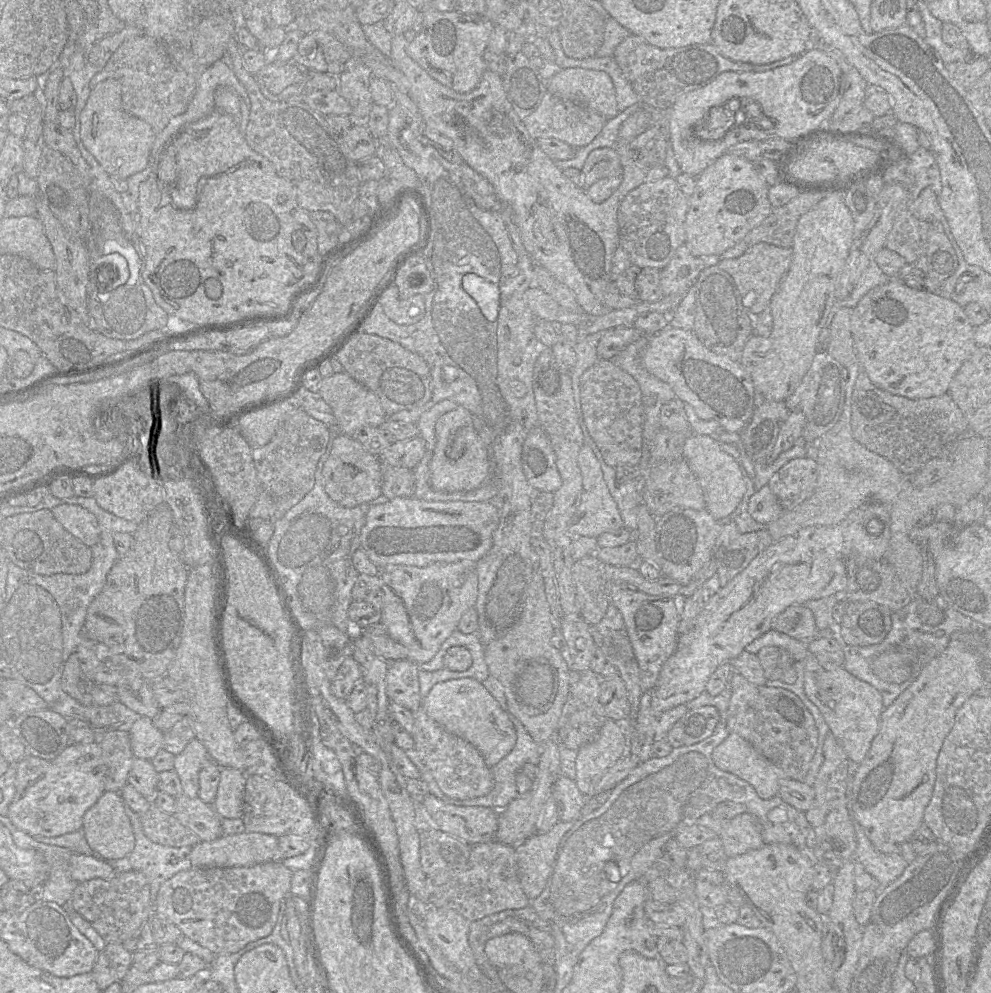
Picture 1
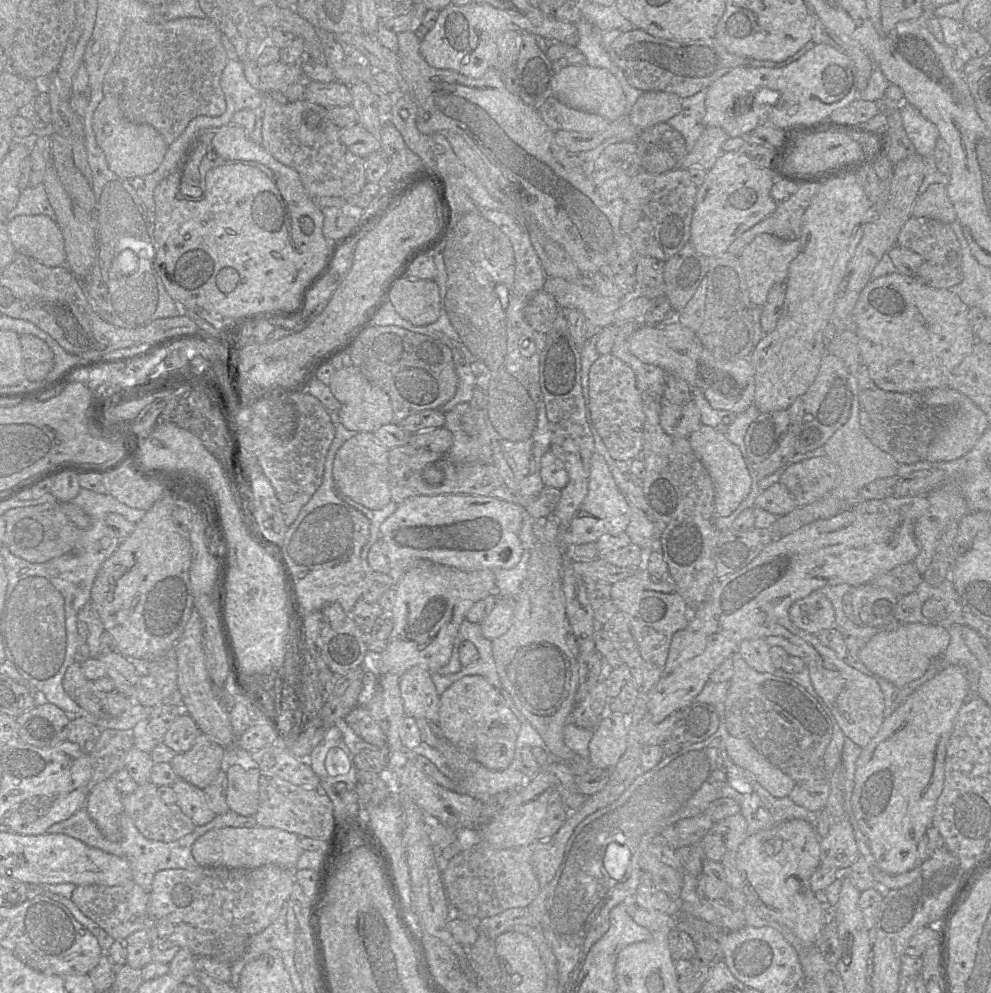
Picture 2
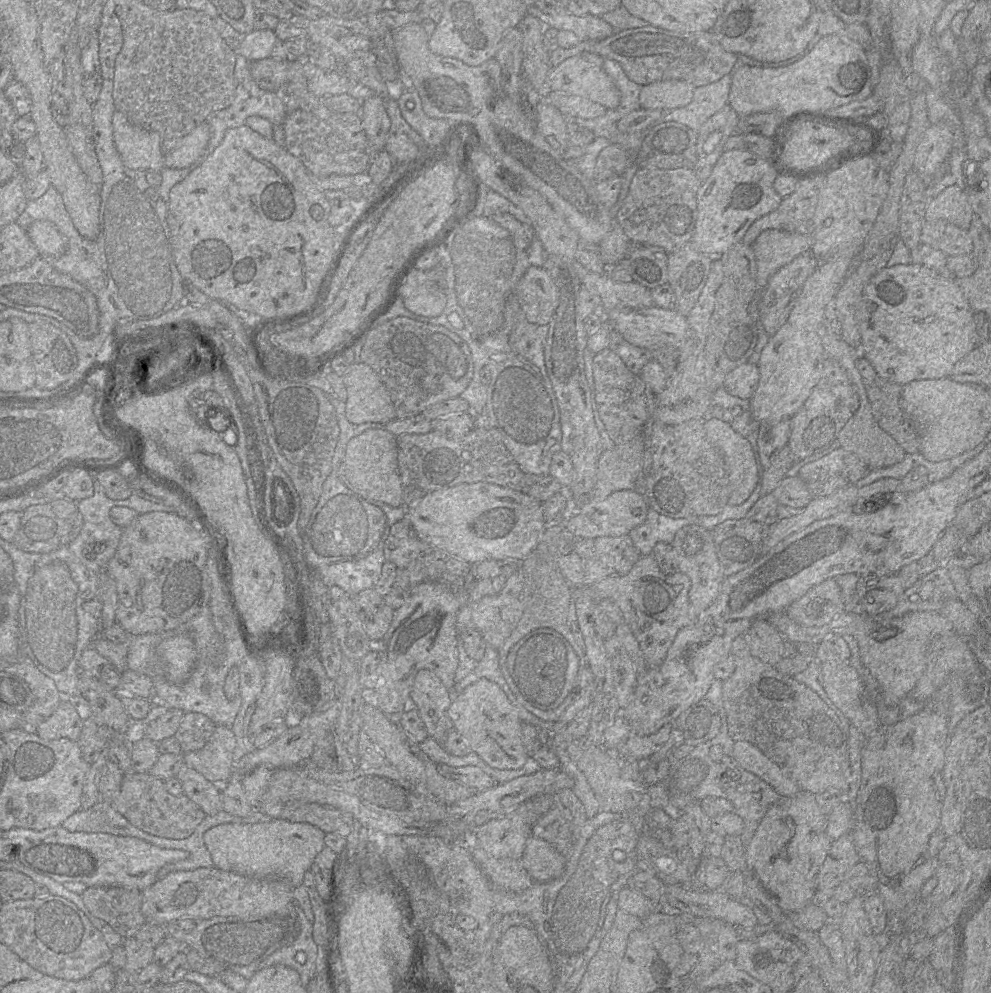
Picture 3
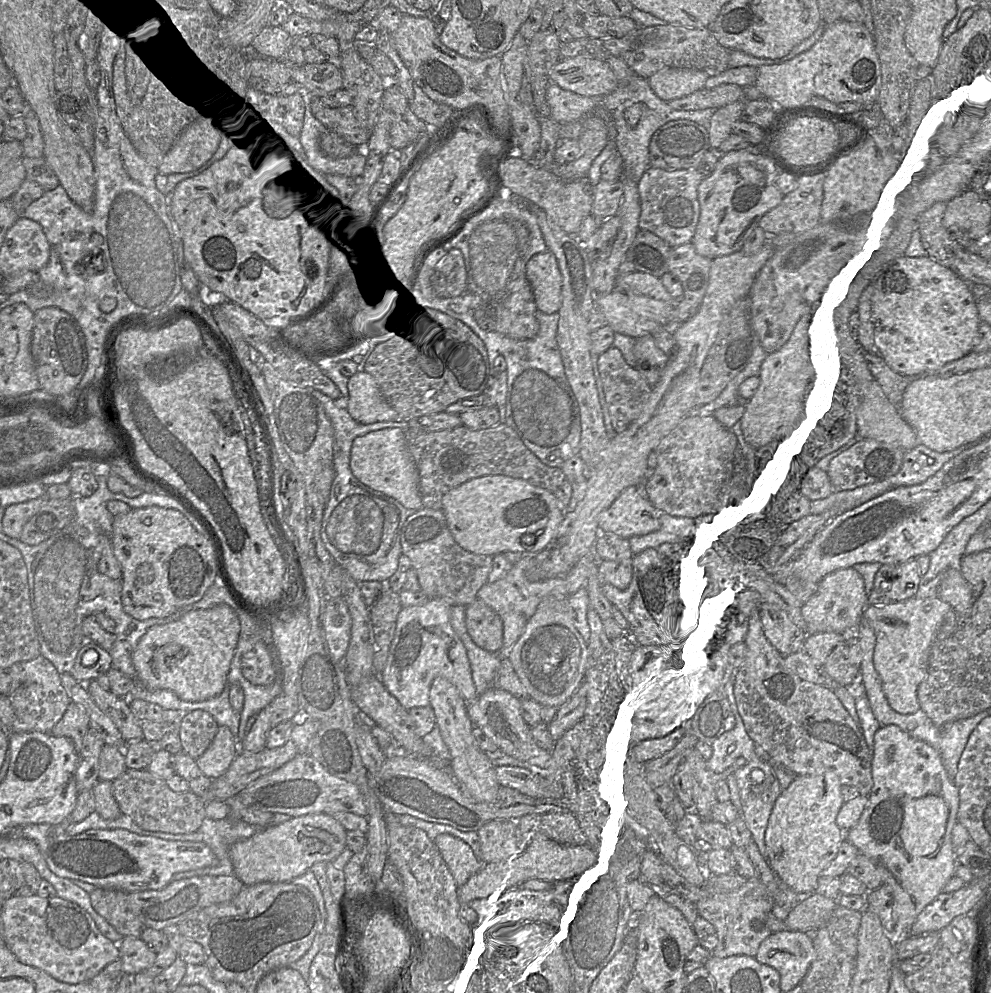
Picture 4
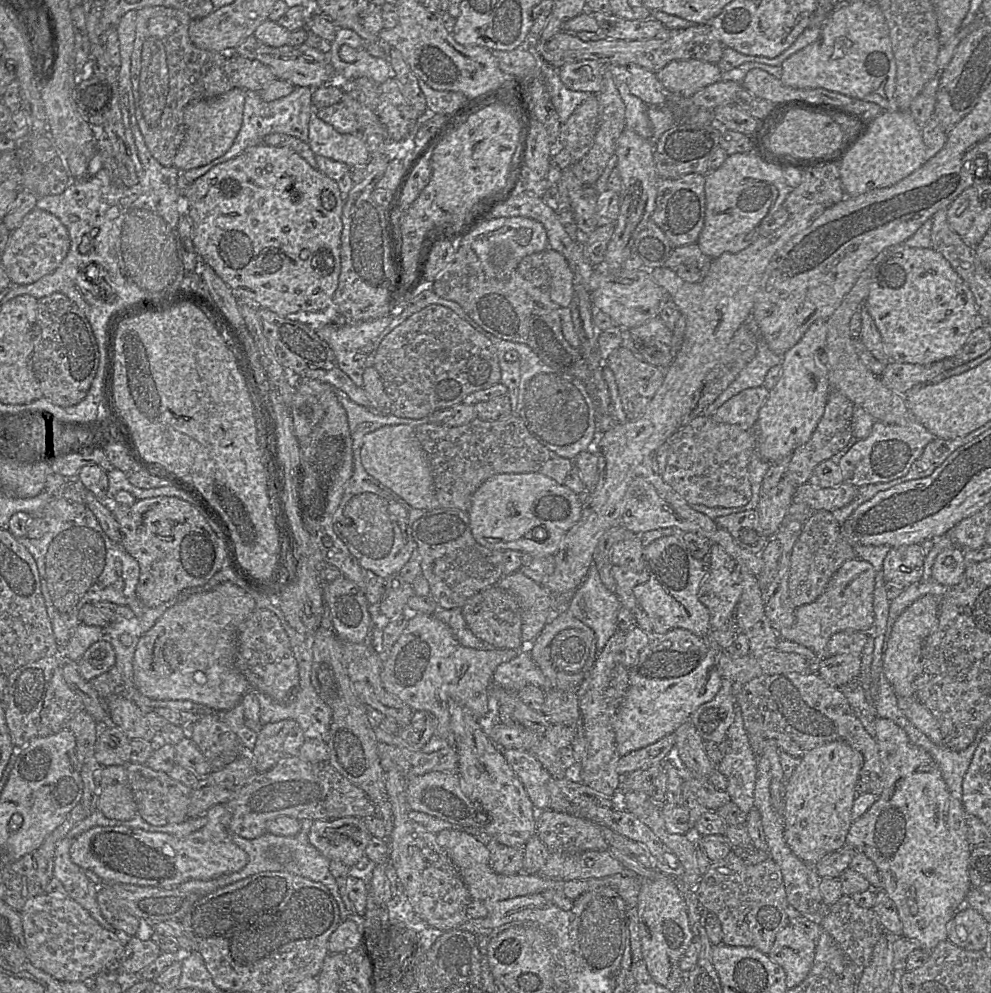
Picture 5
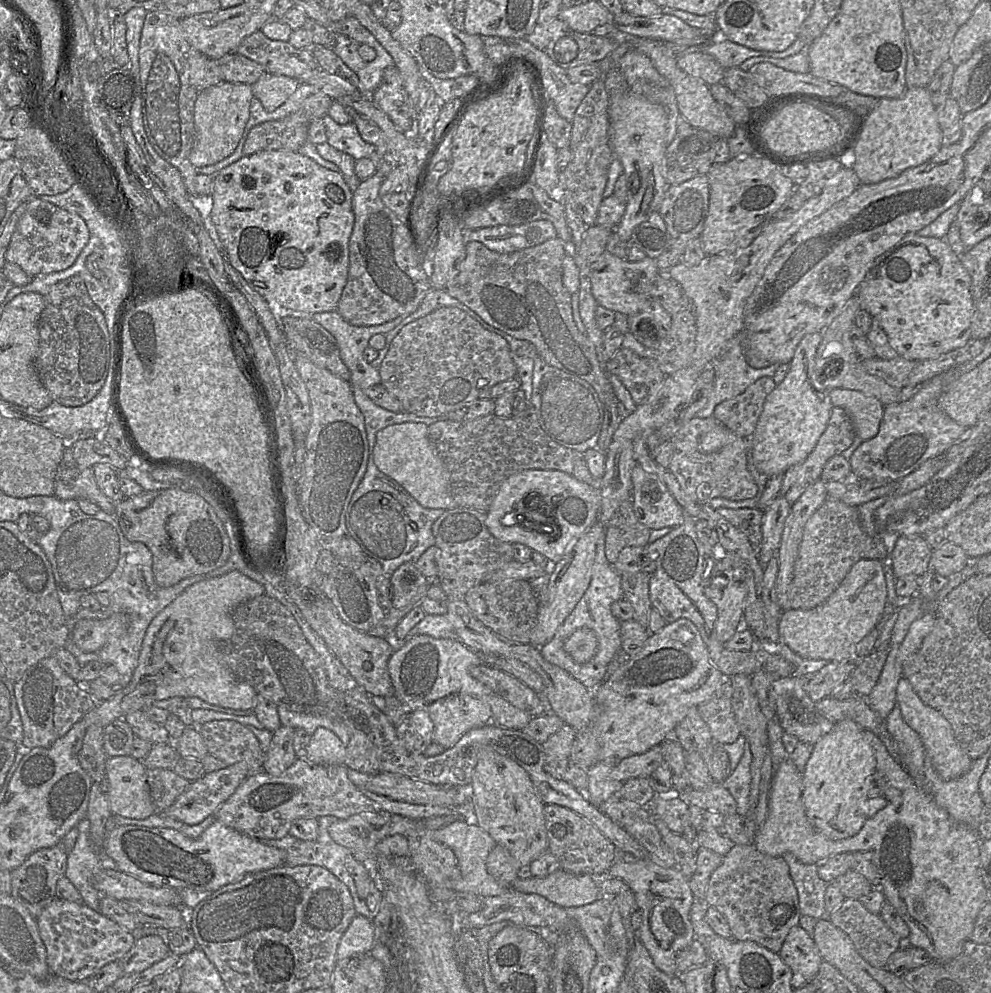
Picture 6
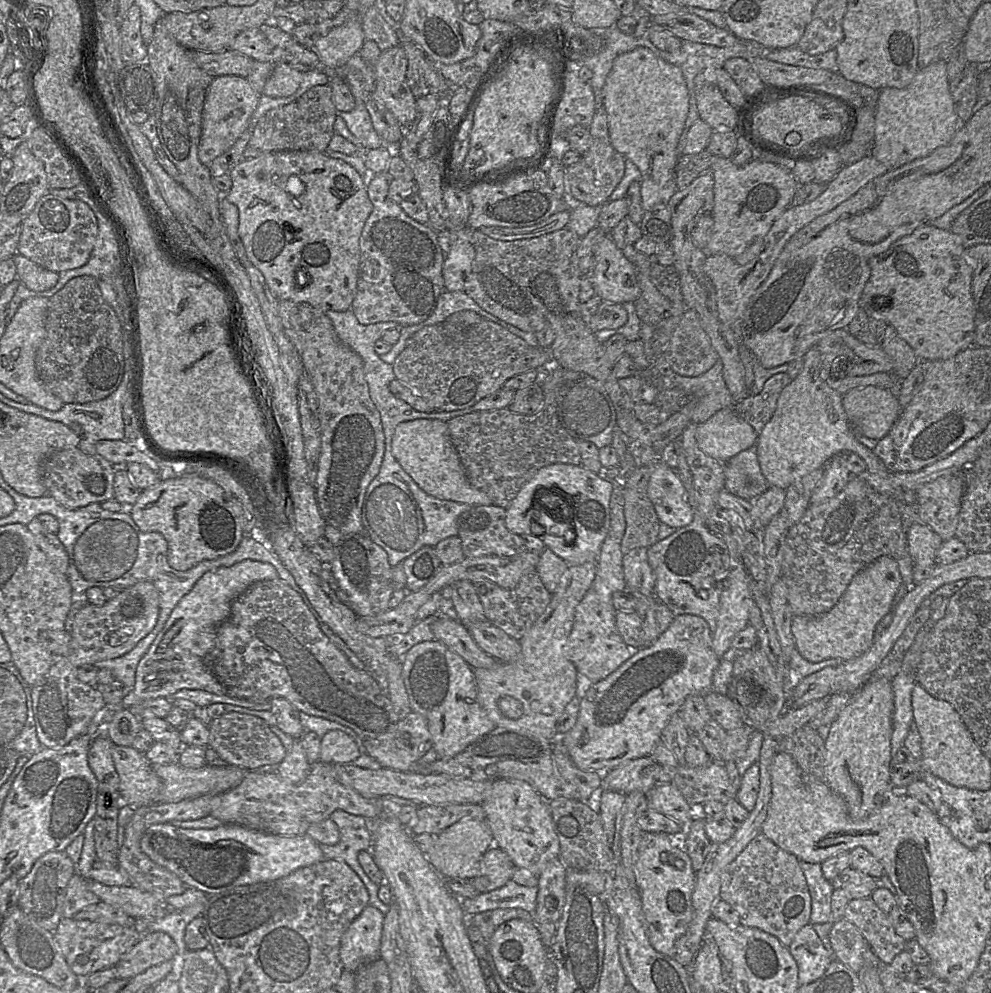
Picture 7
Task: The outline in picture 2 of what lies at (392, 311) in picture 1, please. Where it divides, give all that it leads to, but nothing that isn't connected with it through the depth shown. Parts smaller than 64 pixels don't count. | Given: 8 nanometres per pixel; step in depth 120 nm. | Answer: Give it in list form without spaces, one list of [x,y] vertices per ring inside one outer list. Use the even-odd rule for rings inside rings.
[[[406,276],[394,285],[389,301],[401,318],[415,326],[436,321],[441,312],[439,286],[435,280]]]

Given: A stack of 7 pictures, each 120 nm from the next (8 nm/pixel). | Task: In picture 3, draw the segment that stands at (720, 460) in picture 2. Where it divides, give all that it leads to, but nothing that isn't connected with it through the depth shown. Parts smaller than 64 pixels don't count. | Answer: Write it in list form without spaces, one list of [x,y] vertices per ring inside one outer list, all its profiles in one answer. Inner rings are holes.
[[[705,417],[708,440],[722,453],[728,470],[730,496],[727,505],[740,505],[761,483],[763,468],[757,462],[751,443],[733,430],[730,423]]]

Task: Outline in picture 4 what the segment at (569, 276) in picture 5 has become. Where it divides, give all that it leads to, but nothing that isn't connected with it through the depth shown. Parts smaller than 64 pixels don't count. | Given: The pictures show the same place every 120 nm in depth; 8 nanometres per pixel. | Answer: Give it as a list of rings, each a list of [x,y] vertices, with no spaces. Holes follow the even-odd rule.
[[[545,251],[534,255],[526,265],[525,276],[533,290],[538,311],[545,314],[558,313],[562,304],[562,276],[554,254]]]

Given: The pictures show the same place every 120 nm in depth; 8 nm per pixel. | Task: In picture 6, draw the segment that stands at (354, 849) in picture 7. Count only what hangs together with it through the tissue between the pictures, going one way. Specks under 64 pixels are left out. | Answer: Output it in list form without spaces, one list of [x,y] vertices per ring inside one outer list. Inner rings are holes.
[[[323,816],[319,817],[318,820],[318,837],[313,841],[297,839],[293,836],[287,835],[280,839],[262,840],[268,845],[283,849],[287,852],[284,865],[286,866],[297,866],[297,865],[317,865],[322,866],[329,870],[335,875],[341,882],[343,882],[350,890],[350,894],[353,898],[355,912],[358,915],[362,915],[371,921],[375,914],[371,912],[365,900],[358,896],[355,881],[352,876],[348,873],[344,866],[344,860],[347,855],[352,854],[352,851],[344,846],[337,844],[329,835],[328,828],[338,818],[335,816]]]

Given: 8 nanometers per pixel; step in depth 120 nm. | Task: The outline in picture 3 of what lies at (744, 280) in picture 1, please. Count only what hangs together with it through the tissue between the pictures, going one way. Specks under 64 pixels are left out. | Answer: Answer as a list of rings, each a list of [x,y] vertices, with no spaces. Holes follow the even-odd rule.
[[[769,229],[751,245],[756,261],[756,280],[763,290],[769,278],[805,251],[810,251],[811,236]]]

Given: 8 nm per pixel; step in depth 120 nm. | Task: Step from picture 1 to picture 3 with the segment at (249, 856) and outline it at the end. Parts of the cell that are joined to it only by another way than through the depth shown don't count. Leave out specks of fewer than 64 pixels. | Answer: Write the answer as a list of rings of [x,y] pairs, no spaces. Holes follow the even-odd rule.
[[[272,819],[254,824],[220,824],[208,829],[203,840],[211,854],[213,867],[256,879],[279,878],[298,887],[315,857],[324,849],[325,835],[309,823]]]

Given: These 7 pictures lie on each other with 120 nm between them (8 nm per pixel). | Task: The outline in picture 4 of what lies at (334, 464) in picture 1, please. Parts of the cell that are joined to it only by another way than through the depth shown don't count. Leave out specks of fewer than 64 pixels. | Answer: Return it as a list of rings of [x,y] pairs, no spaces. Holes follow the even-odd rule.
[[[385,428],[355,438],[350,468],[363,484],[396,499],[405,508],[420,510],[424,507],[419,493],[419,473],[408,451],[403,429]]]

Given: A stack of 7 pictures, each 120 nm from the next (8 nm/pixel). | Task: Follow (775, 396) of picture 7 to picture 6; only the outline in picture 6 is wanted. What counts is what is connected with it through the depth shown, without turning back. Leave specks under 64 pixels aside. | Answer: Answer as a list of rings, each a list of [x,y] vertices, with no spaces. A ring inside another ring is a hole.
[[[763,377],[732,400],[719,404],[714,411],[717,422],[746,440],[753,438],[764,404],[776,383]]]

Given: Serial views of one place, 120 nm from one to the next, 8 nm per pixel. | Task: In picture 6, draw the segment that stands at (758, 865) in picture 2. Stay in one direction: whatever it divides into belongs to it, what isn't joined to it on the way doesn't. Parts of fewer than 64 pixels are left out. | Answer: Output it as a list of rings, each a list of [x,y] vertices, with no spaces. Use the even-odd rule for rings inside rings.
[[[842,720],[834,723],[832,729],[824,734],[814,745],[811,756],[809,757],[803,771],[803,789],[802,789],[802,799],[806,811],[806,815],[809,820],[813,823],[815,828],[821,832],[824,836],[831,840],[840,840],[849,838],[862,828],[863,824],[868,818],[868,791],[869,791],[869,777],[876,772],[876,759],[870,744],[864,738],[864,730],[856,722],[852,720]]]

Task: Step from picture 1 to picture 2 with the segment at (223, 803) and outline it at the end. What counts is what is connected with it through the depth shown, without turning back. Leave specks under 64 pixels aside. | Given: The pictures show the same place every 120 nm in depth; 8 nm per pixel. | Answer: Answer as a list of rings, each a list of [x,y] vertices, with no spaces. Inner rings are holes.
[[[234,764],[226,770],[226,801],[230,811],[243,816],[254,816],[259,805],[259,780],[261,772],[258,768],[245,769]]]

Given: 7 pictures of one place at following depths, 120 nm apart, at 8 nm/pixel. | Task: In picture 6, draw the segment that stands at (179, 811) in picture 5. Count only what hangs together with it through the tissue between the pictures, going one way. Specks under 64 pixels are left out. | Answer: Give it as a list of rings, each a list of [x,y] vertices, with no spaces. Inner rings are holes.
[[[161,768],[147,769],[147,782],[155,814],[162,814],[190,784],[173,770]]]

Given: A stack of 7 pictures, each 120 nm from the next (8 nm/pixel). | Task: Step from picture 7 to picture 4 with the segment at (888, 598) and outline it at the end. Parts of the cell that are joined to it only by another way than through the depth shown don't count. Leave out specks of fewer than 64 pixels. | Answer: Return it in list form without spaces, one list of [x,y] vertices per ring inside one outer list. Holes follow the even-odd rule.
[[[853,567],[835,570],[823,577],[816,591],[801,606],[801,616],[807,624],[808,633],[853,633],[863,619],[868,595],[862,575]]]

